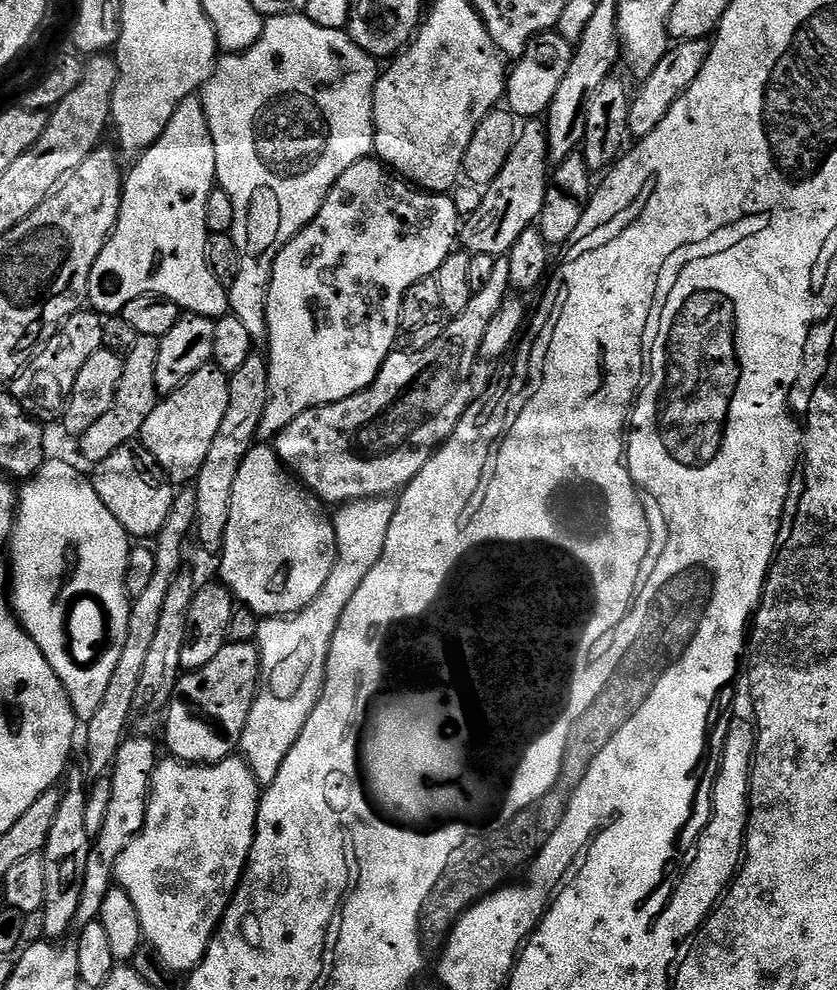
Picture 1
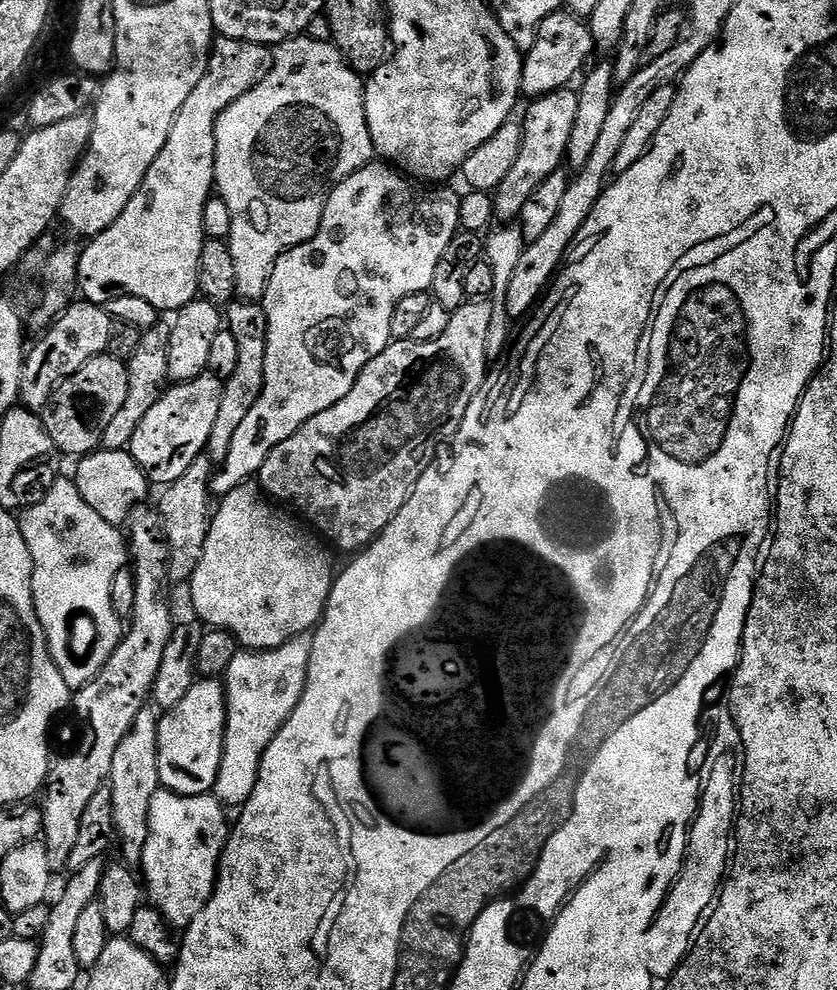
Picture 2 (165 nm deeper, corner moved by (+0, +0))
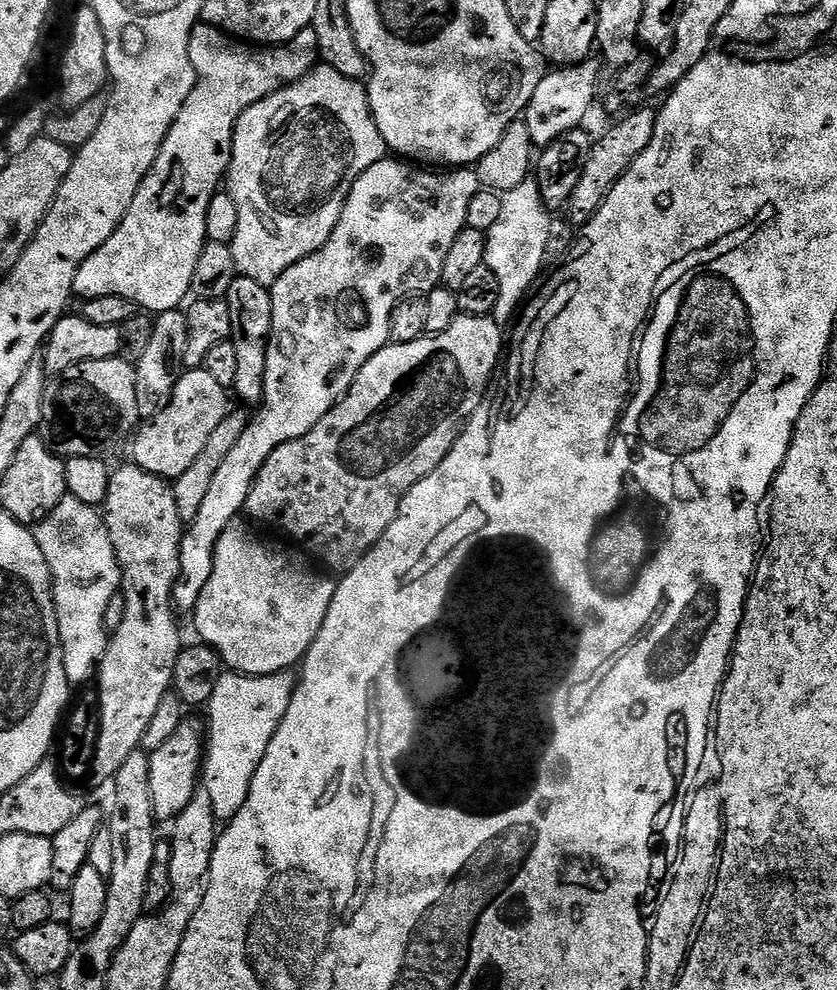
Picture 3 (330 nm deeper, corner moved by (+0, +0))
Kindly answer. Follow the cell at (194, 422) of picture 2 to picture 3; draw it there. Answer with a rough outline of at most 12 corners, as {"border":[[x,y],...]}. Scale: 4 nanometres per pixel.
{"border":[[203,366],[139,425],[131,459],[178,479],[230,411]]}

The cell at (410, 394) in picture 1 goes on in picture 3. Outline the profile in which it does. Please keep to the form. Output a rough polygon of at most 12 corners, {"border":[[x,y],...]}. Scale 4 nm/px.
{"border":[[492,316],[389,343],[254,478],[347,573],[484,400]]}

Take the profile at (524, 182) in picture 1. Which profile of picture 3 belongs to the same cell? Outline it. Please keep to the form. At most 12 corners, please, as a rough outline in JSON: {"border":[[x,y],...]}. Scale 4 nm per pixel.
{"border":[[602,64],[545,71],[522,118],[542,150],[581,127]]}

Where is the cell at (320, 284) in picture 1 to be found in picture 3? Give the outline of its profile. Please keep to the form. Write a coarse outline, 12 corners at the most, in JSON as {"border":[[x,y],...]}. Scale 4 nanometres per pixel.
{"border":[[374,162],[270,285],[260,413],[180,538],[191,613],[258,470],[441,283],[480,179]]}

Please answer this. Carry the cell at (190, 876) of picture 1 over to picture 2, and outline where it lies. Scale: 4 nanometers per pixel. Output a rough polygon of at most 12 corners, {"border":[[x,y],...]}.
{"border":[[163,786],[139,867],[151,907],[187,929],[210,902],[230,816]]}

